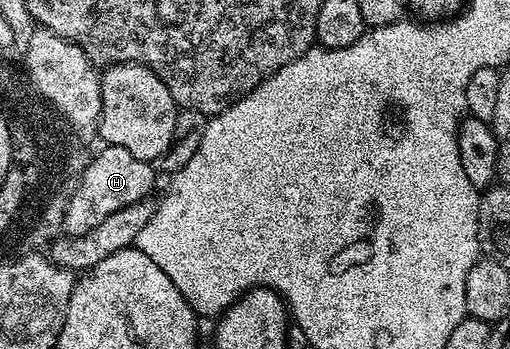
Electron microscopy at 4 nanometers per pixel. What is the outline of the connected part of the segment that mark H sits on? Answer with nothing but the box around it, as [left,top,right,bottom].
[67,145,158,237]

